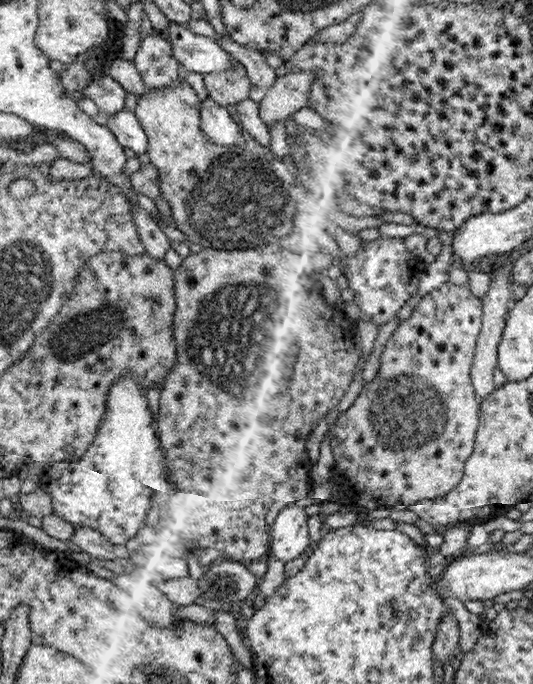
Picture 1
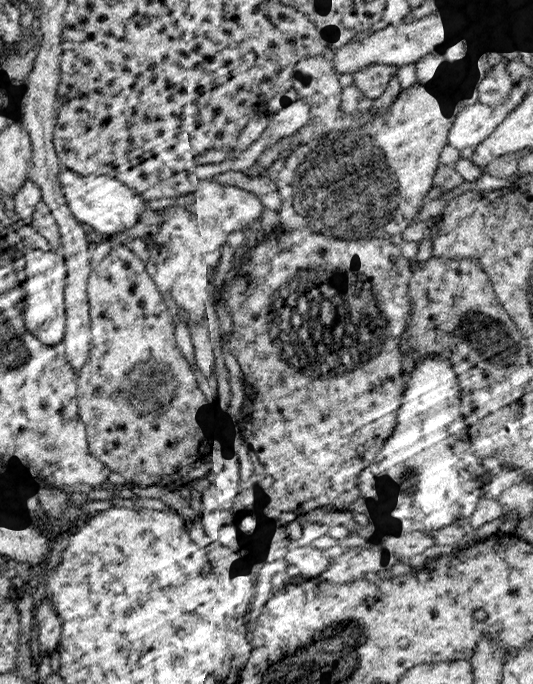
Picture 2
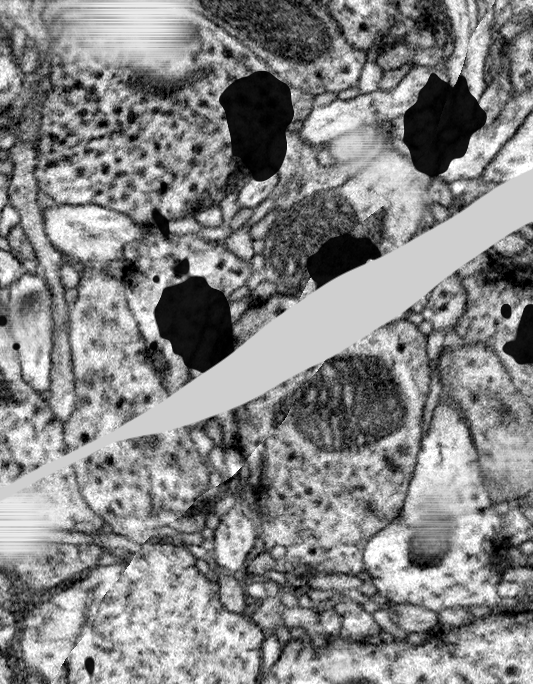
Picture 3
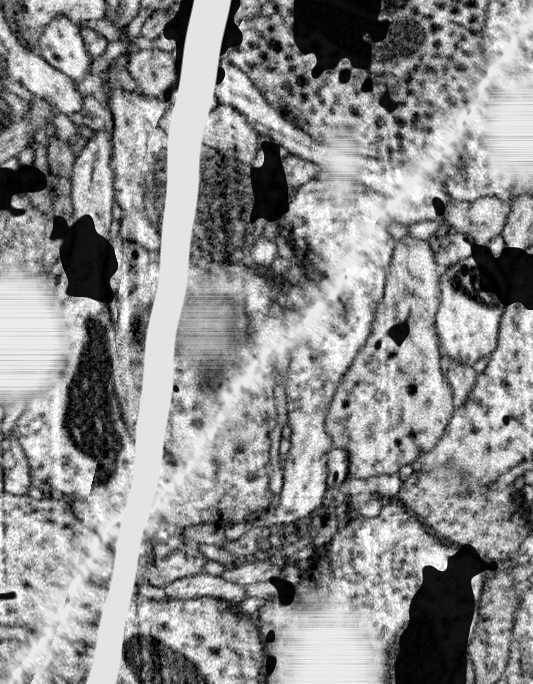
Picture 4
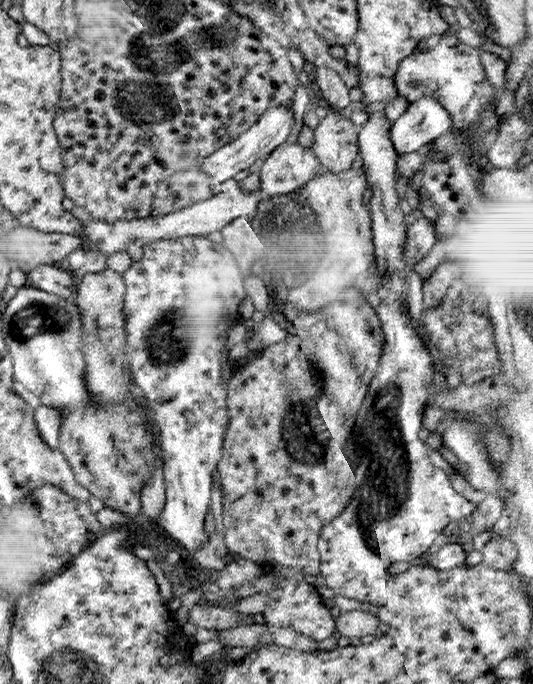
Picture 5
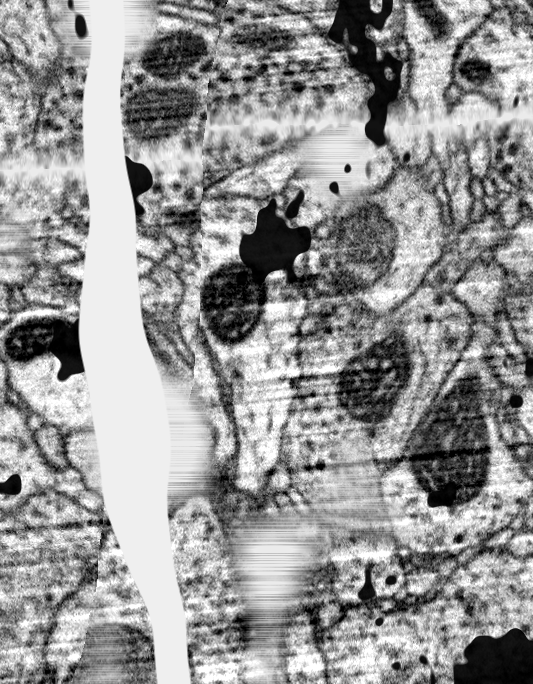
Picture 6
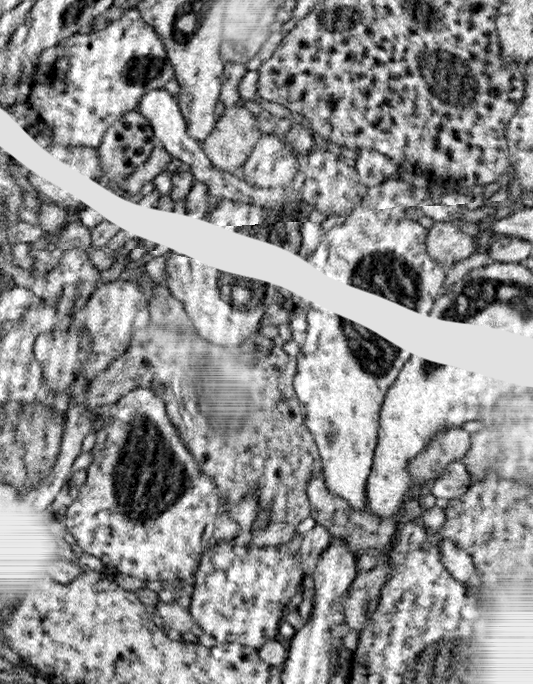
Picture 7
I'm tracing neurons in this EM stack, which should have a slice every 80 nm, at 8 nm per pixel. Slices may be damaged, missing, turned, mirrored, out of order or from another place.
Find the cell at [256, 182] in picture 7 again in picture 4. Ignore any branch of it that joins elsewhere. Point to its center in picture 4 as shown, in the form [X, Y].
[229, 131]

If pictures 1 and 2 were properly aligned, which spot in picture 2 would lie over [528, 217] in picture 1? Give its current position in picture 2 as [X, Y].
[55, 180]

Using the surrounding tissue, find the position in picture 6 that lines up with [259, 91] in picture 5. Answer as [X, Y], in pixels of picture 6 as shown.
[309, 89]

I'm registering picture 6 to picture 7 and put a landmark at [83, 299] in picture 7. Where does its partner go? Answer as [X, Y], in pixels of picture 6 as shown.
[517, 275]

